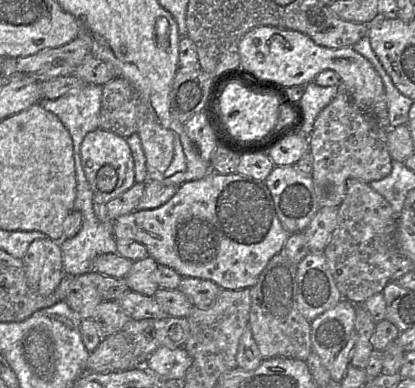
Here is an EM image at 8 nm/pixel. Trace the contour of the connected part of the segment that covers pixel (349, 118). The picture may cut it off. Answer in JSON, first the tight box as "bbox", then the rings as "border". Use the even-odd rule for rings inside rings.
{"bbox":[309,83,392,208],"border":[[[341,83],[338,87],[338,95],[319,113],[309,134],[309,151],[313,158],[311,178],[320,208],[339,207],[346,195],[347,179],[370,183],[385,178],[392,170],[385,126],[354,103]]]}

